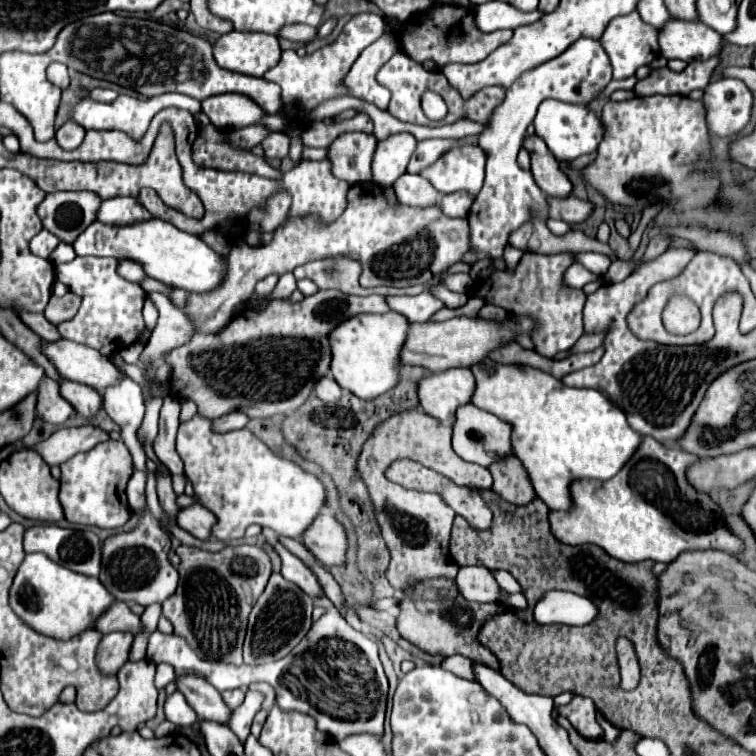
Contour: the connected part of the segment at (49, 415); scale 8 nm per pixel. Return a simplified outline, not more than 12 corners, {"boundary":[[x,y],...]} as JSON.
{"boundary":[[44,377],[36,413],[62,425],[74,407],[60,395],[58,381]]}

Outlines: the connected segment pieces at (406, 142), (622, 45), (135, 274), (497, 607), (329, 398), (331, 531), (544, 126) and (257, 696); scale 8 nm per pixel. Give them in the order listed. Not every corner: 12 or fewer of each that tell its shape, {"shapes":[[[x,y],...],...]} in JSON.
{"shapes":[[[410,133],[376,145],[372,179],[390,187],[416,149]],[[636,11],[612,19],[600,41],[614,79],[660,53],[656,27]],[[119,261],[117,272],[128,281],[146,277],[142,266]],[[454,579],[414,583],[398,633],[422,651],[498,669],[478,631],[500,603],[470,603]],[[330,375],[316,383],[316,395],[324,403],[336,403],[342,389]],[[320,513],[304,531],[304,547],[324,565],[342,565],[344,527]],[[548,99],[534,127],[558,161],[594,153],[602,121],[586,105]],[[248,691],[226,723],[242,743],[250,735],[262,693]]]}

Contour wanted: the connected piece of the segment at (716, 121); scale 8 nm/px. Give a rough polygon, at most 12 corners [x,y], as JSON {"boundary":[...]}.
{"boundary":[[724,77],[704,89],[708,129],[736,135],[752,93]]}

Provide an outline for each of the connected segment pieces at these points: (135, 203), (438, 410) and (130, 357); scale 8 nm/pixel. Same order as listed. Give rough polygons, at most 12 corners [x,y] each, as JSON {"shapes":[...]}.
{"shapes":[[[134,197],[104,200],[98,221],[132,225],[152,215]],[[464,367],[422,377],[420,407],[452,425],[472,399],[474,375]],[[142,343],[126,347],[120,351],[124,363],[136,363]]]}

